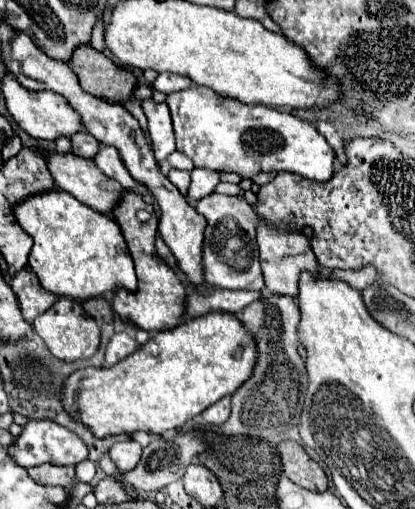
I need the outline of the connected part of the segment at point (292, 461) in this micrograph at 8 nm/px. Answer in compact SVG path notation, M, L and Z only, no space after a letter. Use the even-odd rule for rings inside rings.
M281 441L279 455L283 461L285 475L303 489L309 491L325 491L327 489L327 475L325 471L303 451L299 443Z

